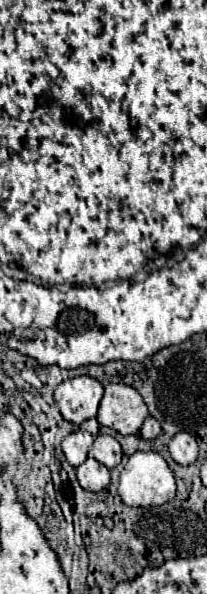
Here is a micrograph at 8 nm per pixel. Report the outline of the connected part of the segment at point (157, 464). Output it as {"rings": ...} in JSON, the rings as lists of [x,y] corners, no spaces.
{"rings":[[[135,452],[119,482],[119,496],[127,506],[161,506],[175,498],[175,476],[157,452]]]}

